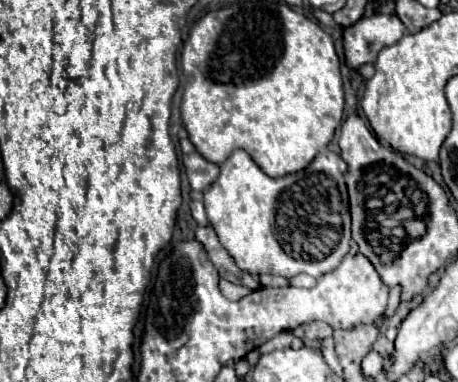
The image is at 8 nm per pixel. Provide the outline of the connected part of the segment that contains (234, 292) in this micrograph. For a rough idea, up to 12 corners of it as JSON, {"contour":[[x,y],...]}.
{"contour":[[219,278],[219,288],[225,298],[241,300],[251,290]]}

